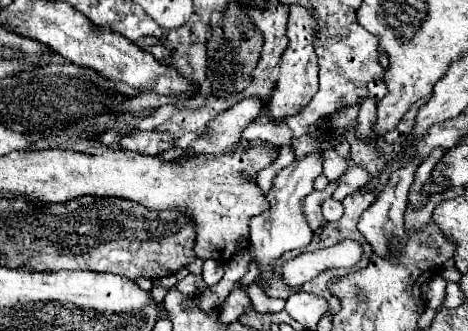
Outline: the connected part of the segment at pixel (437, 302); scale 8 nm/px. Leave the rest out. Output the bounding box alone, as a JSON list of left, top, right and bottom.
[422,277,446,309]

